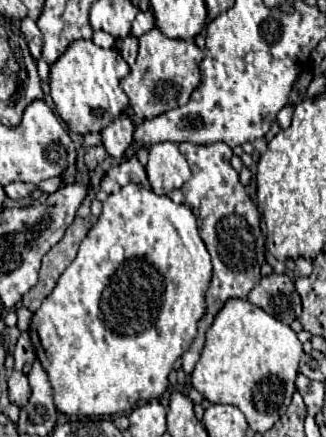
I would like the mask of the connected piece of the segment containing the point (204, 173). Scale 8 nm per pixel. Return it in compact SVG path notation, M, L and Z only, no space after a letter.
M183 142L179 144L181 154L189 162L191 180L183 184L181 192L185 194L185 204L191 208L193 216L197 218L199 236L203 238L211 262L213 262L213 278L207 290L207 314L199 322L199 334L193 340L191 348L183 354L183 372L191 376L199 354L205 344L205 334L213 324L213 318L223 308L223 304L231 298L247 298L251 288L259 282L259 270L265 262L265 248L263 248L263 234L261 234L261 220L255 204L245 192L245 186L239 182L239 174L231 166L231 148L223 142L211 146L197 146Z

